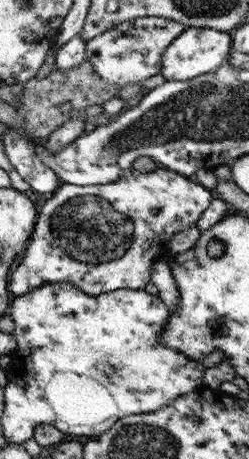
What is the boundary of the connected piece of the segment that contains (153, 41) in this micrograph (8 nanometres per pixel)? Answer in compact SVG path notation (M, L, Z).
M159 16L126 20L91 38L85 44L85 60L91 62L100 79L114 86L140 83L160 73L161 56L166 46L184 29L183 24Z

